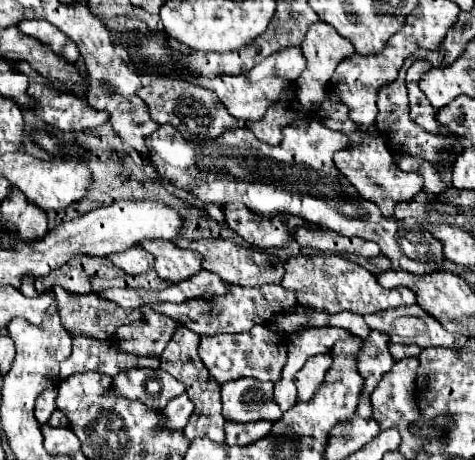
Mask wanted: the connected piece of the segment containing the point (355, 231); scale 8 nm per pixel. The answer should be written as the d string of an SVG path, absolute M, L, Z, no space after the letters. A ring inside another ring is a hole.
M300 120L300 124L284 128L284 140L280 146L258 142L246 128L228 130L218 140L188 142L174 126L164 124L146 136L146 148L148 154L142 156L146 166L152 166L162 180L168 180L176 188L186 190L204 202L222 204L228 200L242 200L258 216L270 218L278 214L292 214L344 236L372 240L394 266L414 274L434 272L444 258L442 244L426 228L418 224L408 226L402 220L382 216L376 204L370 204L356 192L332 160L336 150L348 148L346 134L328 130L318 124L318 120ZM224 176L240 180L240 190L228 190L228 180L224 184ZM212 188L224 190L220 190L220 194L212 194Z

